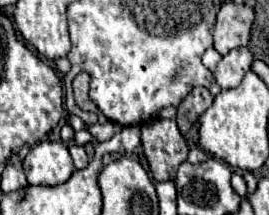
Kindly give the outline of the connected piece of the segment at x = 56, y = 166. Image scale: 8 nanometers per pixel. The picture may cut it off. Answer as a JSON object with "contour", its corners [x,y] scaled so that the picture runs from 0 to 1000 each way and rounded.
{"contour":[[[175,647],[123,674],[86,749],[86,786],[115,860],[227,860],[279,795],[249,674]]]}

